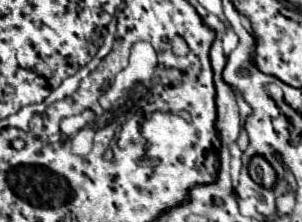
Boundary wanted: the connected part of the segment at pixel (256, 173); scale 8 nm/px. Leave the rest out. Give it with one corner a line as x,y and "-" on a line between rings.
252,157
248,169
250,169
250,177
258,185
262,185
266,189
272,189
276,185
276,179
278,179
276,177
276,171
272,169
272,165
264,157

